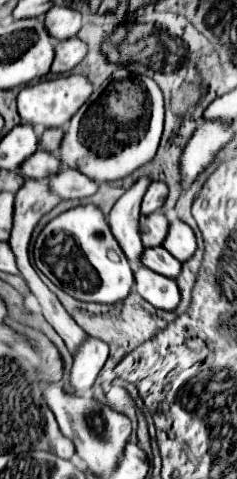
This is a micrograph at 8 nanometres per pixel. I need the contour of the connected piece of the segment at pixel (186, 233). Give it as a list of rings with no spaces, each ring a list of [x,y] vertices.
[[[172,221],[168,229],[168,239],[162,243],[162,247],[180,263],[184,263],[196,253],[196,235],[186,223]]]

